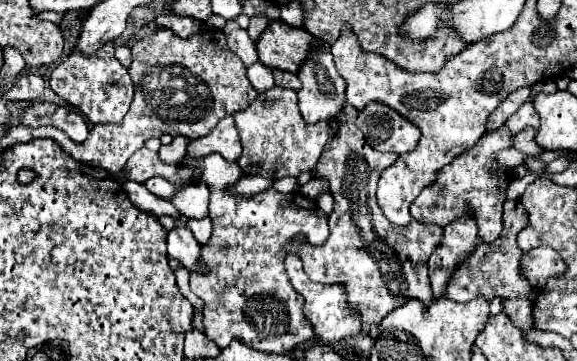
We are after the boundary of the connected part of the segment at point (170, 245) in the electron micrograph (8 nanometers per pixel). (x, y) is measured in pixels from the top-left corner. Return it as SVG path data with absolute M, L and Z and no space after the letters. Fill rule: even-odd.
M173 229L169 231L167 237L167 251L169 257L177 259L185 269L189 271L199 271L199 273L209 273L209 269L201 267L201 245L193 239L193 233L189 229Z

